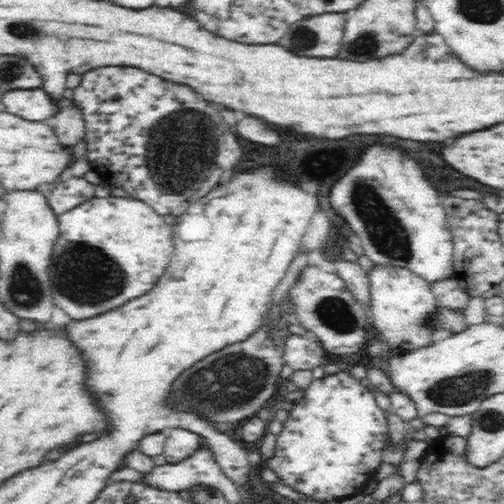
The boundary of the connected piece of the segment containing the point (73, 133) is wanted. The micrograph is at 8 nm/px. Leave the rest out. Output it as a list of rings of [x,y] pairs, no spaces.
[[[72,103],[59,112],[54,119],[47,120],[52,125],[60,142],[66,145],[76,145],[86,134],[86,119],[84,107]]]

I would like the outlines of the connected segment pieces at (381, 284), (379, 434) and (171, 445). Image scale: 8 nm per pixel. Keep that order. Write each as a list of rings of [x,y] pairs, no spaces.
[[[375,266],[369,274],[372,285],[372,327],[389,348],[393,344],[402,345],[399,354],[433,347],[434,334],[439,328],[441,306],[431,286],[406,269]]]
[[[353,369],[342,370],[314,382],[304,392],[298,406],[292,408],[290,418],[284,424],[282,434],[277,436],[277,448],[273,459],[265,460],[264,465],[275,471],[282,482],[298,493],[308,494],[314,501],[329,502],[354,494],[361,485],[372,481],[372,474],[382,462],[382,450],[389,442],[389,422],[386,411],[374,399],[374,393],[360,378],[353,375]]]
[[[173,428],[171,434],[166,437],[163,454],[167,463],[177,463],[205,447],[203,436],[183,428]]]

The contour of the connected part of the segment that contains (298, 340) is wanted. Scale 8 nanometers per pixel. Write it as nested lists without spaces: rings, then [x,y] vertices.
[[[290,335],[283,344],[283,357],[292,370],[309,370],[324,363],[327,351],[311,336]]]

